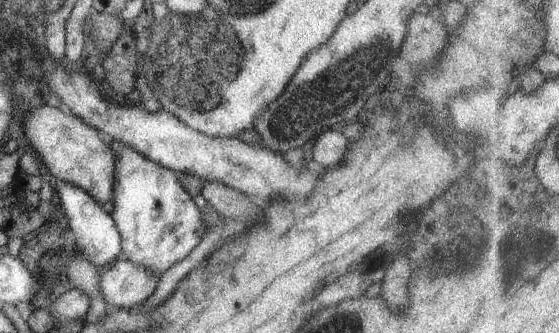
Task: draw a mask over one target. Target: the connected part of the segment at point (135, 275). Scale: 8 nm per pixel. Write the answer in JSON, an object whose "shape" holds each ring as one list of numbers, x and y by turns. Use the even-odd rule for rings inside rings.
{"shape":[[119,259,99,276,108,309,132,308,146,300,156,290,160,276,145,266]]}

